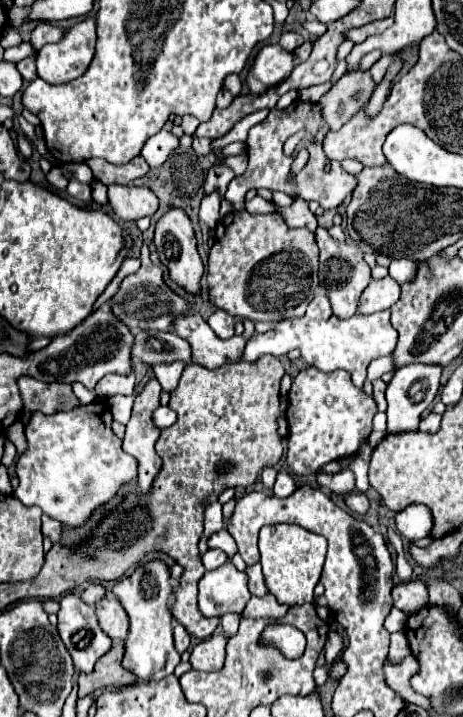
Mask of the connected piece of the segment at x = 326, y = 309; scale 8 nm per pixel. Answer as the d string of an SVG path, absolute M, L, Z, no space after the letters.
M318 292L314 300L308 304L304 318L282 320L276 324L276 328L264 334L254 334L244 348L244 360L254 362L260 354L282 356L290 350L300 350L302 360L308 366L316 366L322 372L332 372L342 368L350 372L354 386L362 388L368 364L376 358L388 356L394 350L396 338L398 338L398 332L390 324L390 310L382 310L368 316L358 312L348 320L340 320L330 312L330 302L326 300L326 294Z

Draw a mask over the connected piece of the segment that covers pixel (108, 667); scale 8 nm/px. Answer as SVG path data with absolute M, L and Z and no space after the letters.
M118 642L102 656L94 668L92 674L80 674L78 684L78 698L84 698L86 694L92 694L96 690L102 690L106 686L130 686L136 682L136 676L122 668L124 658L124 642Z

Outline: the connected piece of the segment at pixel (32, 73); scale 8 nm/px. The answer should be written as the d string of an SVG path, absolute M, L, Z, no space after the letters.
M30 56L30 58L24 58L24 60L20 60L16 66L20 66L20 74L22 74L22 78L26 80L26 82L30 82L30 80L34 80L36 78L36 68L34 68L34 56Z

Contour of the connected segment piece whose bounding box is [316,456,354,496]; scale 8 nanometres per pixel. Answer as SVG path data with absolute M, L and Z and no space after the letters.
M354 456L340 458L338 464L342 466L342 470L336 474L318 474L318 478L316 478L318 486L330 490L336 496L346 496L346 494L354 492L354 474L350 470L352 460L354 460Z

